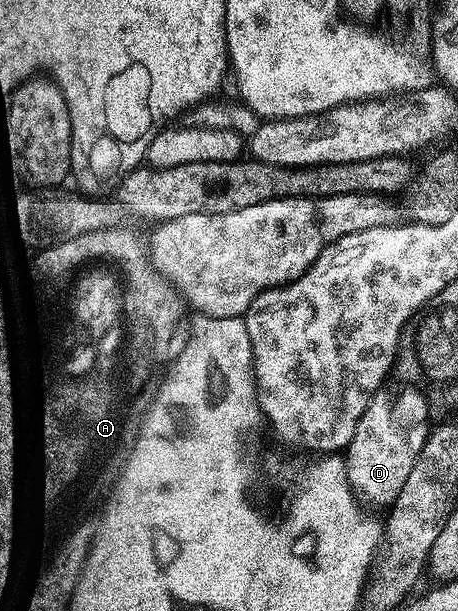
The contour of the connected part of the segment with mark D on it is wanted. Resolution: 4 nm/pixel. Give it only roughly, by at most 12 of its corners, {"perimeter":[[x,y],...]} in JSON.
{"perimeter":[[380,391],[345,450],[360,502],[390,507],[425,447],[428,398]]}

